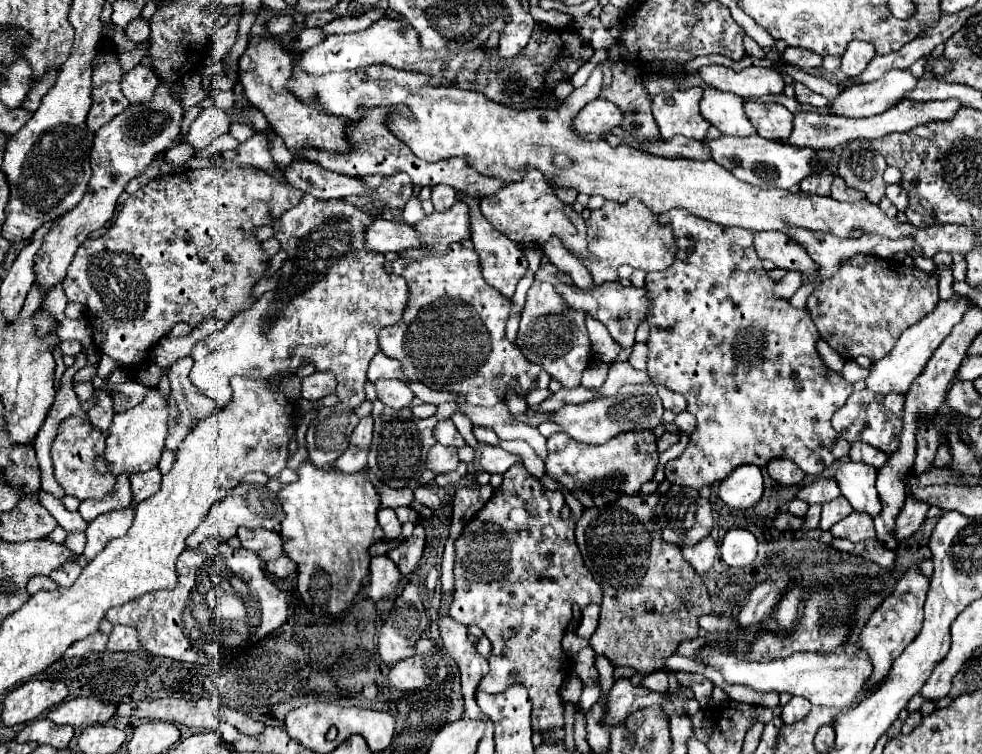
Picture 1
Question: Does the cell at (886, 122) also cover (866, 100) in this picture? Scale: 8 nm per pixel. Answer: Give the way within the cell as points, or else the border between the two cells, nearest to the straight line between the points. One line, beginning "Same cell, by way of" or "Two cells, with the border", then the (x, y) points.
Two cells, with the border (829, 113), (855, 119), (874, 117), (888, 111), (892, 106), (899, 104), (899, 101), (907, 98)

